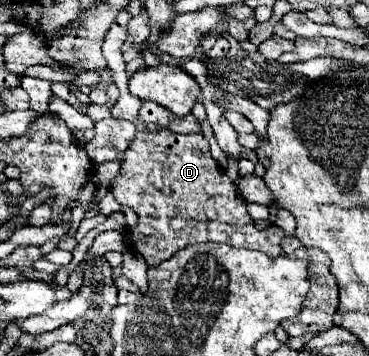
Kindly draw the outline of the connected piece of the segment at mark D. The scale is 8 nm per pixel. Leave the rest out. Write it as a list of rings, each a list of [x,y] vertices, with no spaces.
[[[124,88],[120,90],[118,104],[112,108],[112,116],[136,124],[136,138],[124,152],[126,160],[122,160],[122,168],[110,190],[118,204],[128,206],[138,214],[138,226],[126,233],[130,248],[142,254],[148,266],[156,266],[184,246],[196,242],[244,246],[278,258],[282,254],[280,242],[284,232],[275,224],[264,232],[256,230],[254,220],[246,212],[246,200],[240,198],[226,172],[212,160],[204,134],[174,134],[158,124],[138,124],[136,102],[138,98]]]

